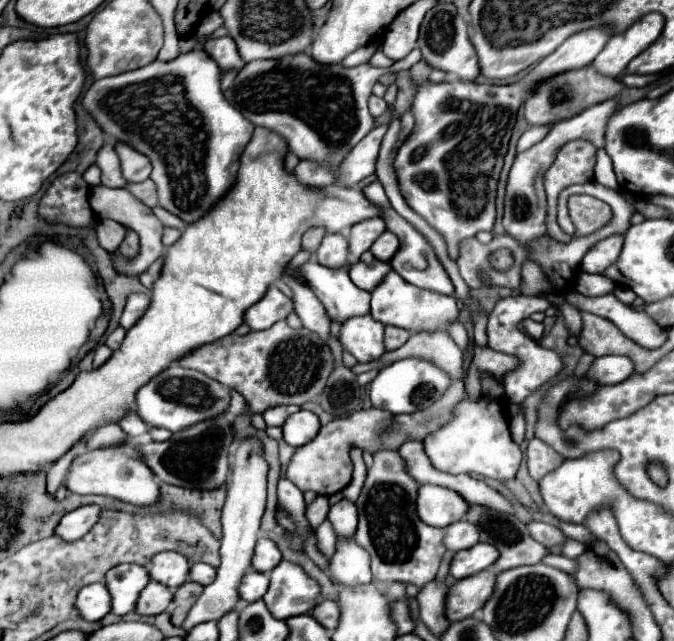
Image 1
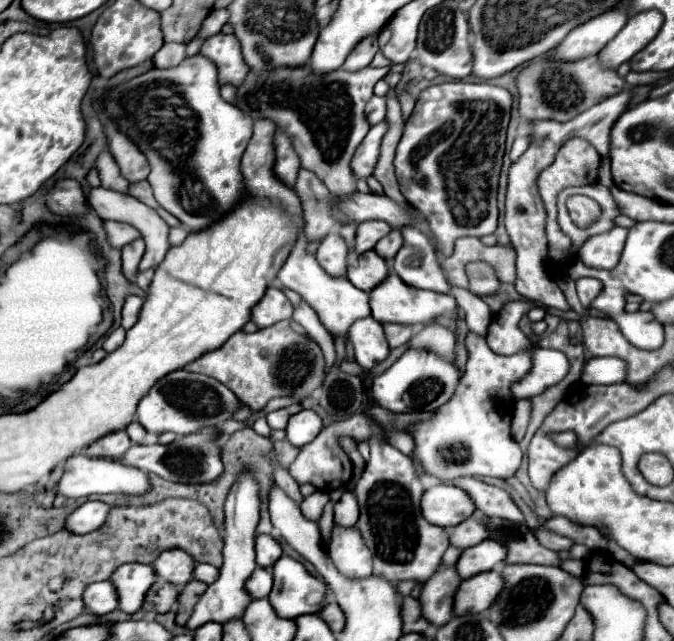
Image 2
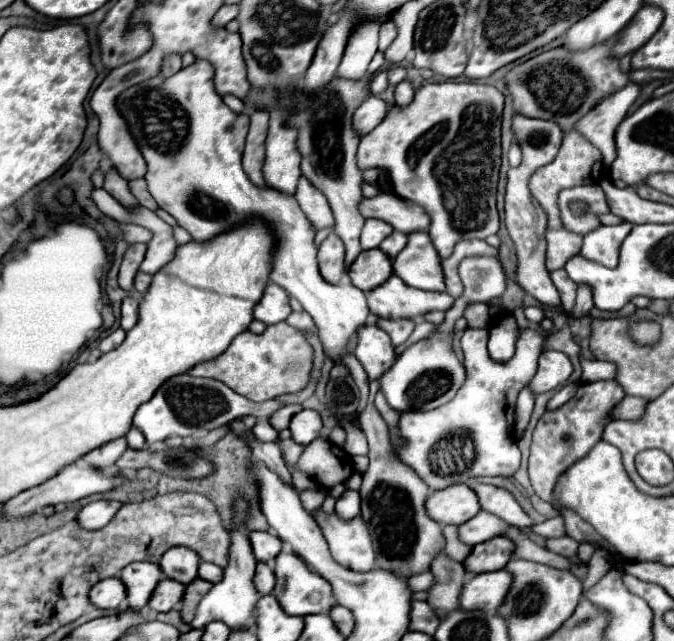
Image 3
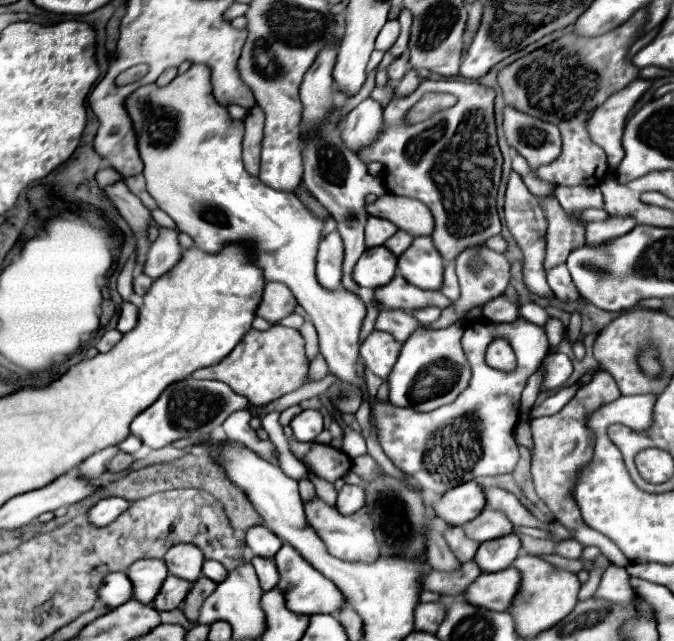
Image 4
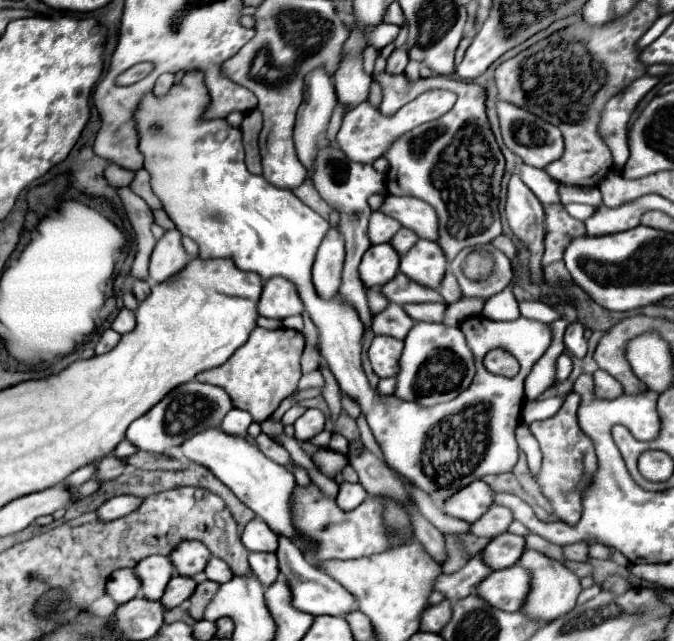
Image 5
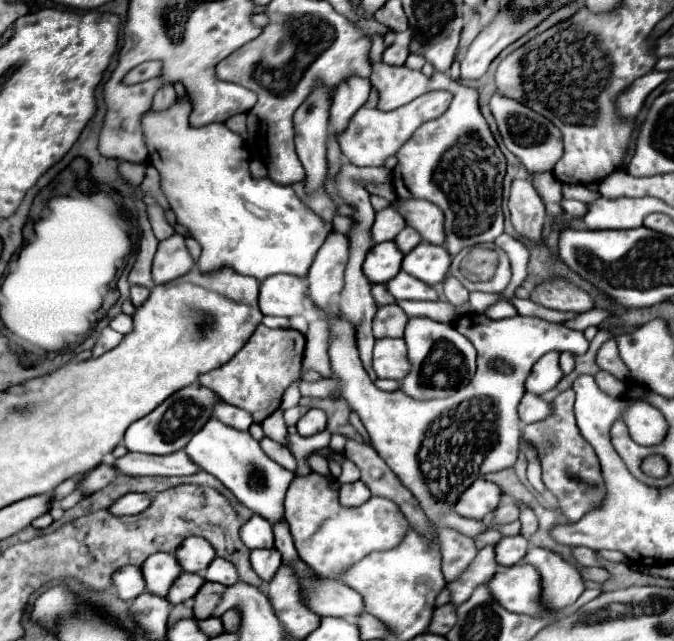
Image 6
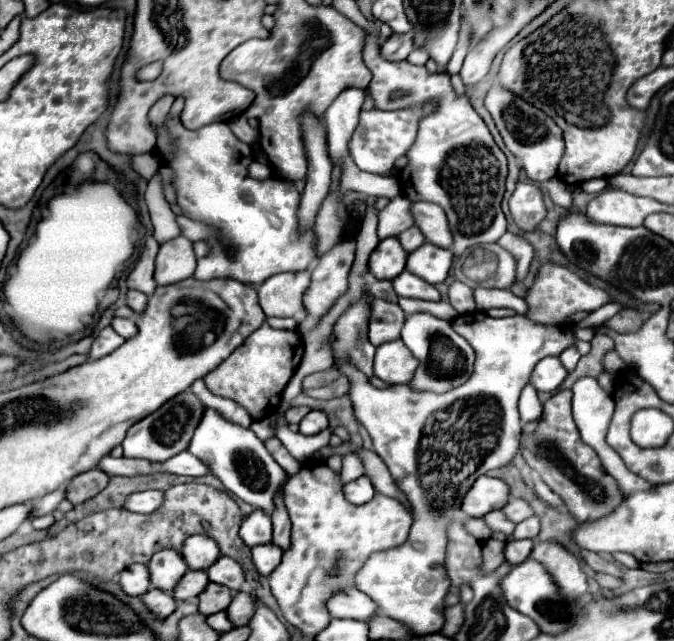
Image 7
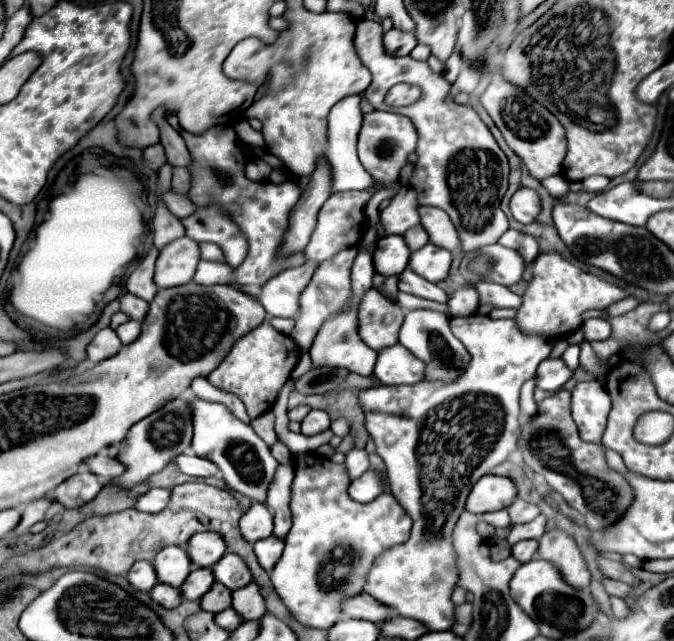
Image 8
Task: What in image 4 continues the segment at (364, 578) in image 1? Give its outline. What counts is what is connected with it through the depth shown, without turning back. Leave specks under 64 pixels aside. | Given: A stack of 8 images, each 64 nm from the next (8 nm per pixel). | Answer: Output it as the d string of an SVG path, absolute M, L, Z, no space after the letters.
M320 498L304 504L306 510L306 518L310 522L310 526L318 532L318 536L326 542L328 552L334 554L340 560L348 560L348 562L360 562L360 560L376 560L378 558L378 544L374 540L374 530L372 530L372 520L366 512L366 508L350 514L350 516L342 516L336 508L326 506Z

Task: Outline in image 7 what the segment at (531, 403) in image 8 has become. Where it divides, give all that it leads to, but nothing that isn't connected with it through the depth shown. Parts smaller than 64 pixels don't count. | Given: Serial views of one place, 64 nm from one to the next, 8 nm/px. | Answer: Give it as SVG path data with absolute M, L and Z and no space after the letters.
M526 384L520 396L520 418L522 422L534 422L540 420L540 416L542 416L542 402L538 400L536 390L530 384Z

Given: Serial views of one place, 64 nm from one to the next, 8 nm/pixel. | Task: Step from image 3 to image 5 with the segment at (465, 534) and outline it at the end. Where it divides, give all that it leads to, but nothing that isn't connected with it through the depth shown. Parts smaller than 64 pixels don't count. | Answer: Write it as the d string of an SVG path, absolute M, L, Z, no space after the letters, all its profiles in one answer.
M492 504L488 508L486 514L482 514L472 526L470 526L470 534L474 536L484 536L484 538L494 538L502 532L508 530L508 526L512 524L512 512L504 506L496 506Z

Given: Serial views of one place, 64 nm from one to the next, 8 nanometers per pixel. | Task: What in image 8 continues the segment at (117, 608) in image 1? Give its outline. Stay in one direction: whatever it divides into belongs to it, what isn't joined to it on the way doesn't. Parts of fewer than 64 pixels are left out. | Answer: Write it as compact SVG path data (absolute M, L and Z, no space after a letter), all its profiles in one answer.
M168 546L152 560L154 572L160 584L170 584L172 588L180 588L186 576L192 572L192 562L186 550L178 546Z

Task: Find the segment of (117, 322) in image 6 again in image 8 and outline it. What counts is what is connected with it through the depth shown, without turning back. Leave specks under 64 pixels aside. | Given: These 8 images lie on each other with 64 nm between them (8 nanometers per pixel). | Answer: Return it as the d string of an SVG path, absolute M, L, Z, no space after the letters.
M128 320L128 322L124 322L124 324L120 324L120 326L116 328L116 334L120 336L122 344L130 344L130 342L134 342L134 340L138 338L138 334L140 334L140 322L138 322L138 320Z

